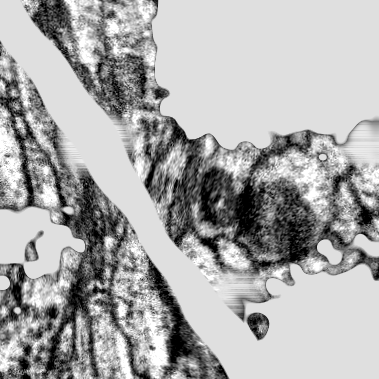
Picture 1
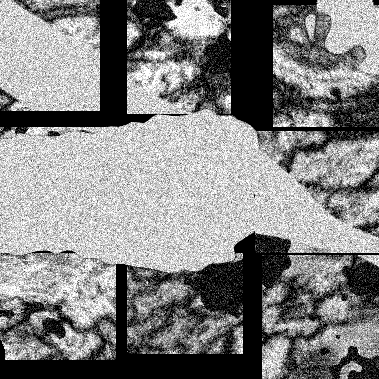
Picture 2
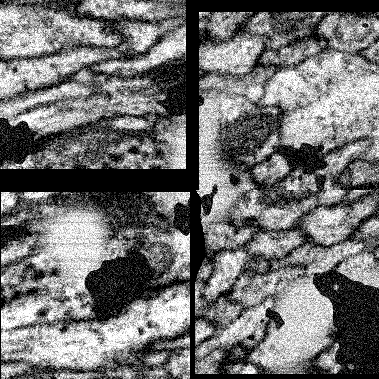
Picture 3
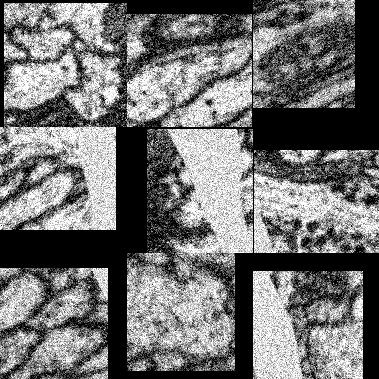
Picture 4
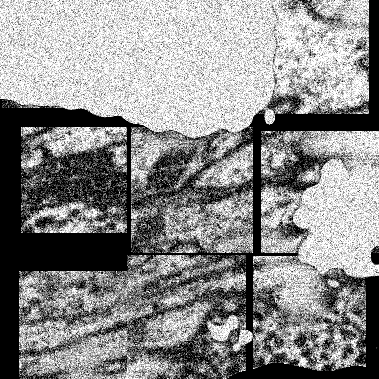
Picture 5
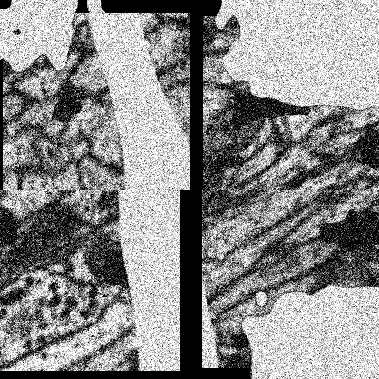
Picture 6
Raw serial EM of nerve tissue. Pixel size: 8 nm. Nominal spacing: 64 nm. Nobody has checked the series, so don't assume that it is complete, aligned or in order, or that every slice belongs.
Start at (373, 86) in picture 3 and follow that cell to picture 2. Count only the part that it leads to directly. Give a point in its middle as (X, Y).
(43, 278)

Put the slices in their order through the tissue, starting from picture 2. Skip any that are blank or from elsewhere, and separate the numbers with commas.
2, 4, 1, 5, 6, 3

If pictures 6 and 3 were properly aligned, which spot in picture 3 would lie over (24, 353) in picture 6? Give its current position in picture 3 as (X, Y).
(36, 321)

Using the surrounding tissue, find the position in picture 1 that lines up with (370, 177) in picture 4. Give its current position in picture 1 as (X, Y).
(51, 374)

